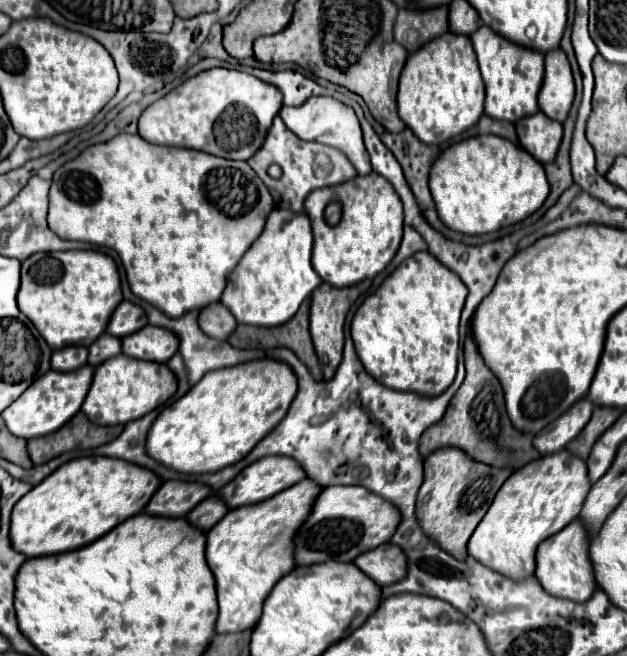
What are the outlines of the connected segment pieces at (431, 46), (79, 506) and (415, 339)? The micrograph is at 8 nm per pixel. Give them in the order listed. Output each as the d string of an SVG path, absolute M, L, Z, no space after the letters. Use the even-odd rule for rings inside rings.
M444 32L408 56L398 84L398 114L424 144L442 144L478 122L484 84L468 36Z
M110 456L74 458L62 464L44 482L34 486L26 496L18 500L18 504L14 506L12 524L10 524L12 546L14 550L22 552L28 558L60 554L60 552L82 548L98 540L106 532L110 532L114 526L118 526L126 518L142 512L148 500L152 498L152 494L160 488L160 484L162 484L160 476L156 476L154 472L148 472L148 468L140 468L138 464L128 464L124 460L112 460Z
M416 252L414 256L406 258L380 284L380 288L358 306L352 318L352 340L368 374L394 390L418 392L424 396L442 394L456 376L458 324L466 296L468 288L460 284L460 278L456 278L450 268L444 268L430 252Z

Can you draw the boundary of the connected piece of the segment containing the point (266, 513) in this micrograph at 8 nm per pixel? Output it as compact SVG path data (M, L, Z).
M304 478L304 482L286 488L266 500L264 504L248 504L248 508L230 510L210 532L206 542L206 560L216 578L220 616L216 630L240 632L252 628L260 616L264 600L268 598L274 584L294 570L292 560L292 532L300 528L300 520L308 516L312 500L324 488L314 480Z

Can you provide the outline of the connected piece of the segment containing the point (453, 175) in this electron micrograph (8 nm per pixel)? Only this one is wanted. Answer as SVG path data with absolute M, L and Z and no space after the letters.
M482 134L438 154L430 168L430 192L448 228L464 234L488 234L536 212L548 196L548 180L542 164L524 148L500 136Z

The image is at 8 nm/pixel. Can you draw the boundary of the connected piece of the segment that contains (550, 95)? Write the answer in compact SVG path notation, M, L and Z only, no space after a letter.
M562 48L548 52L546 56L546 74L538 94L540 110L558 122L564 122L574 100L574 78L570 62Z

